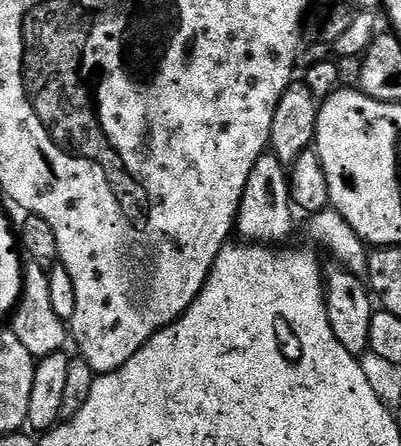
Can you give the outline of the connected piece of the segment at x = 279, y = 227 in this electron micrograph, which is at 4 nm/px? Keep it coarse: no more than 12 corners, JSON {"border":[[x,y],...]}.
{"border":[[272,151],[255,163],[237,212],[246,242],[293,233],[290,174]]}

